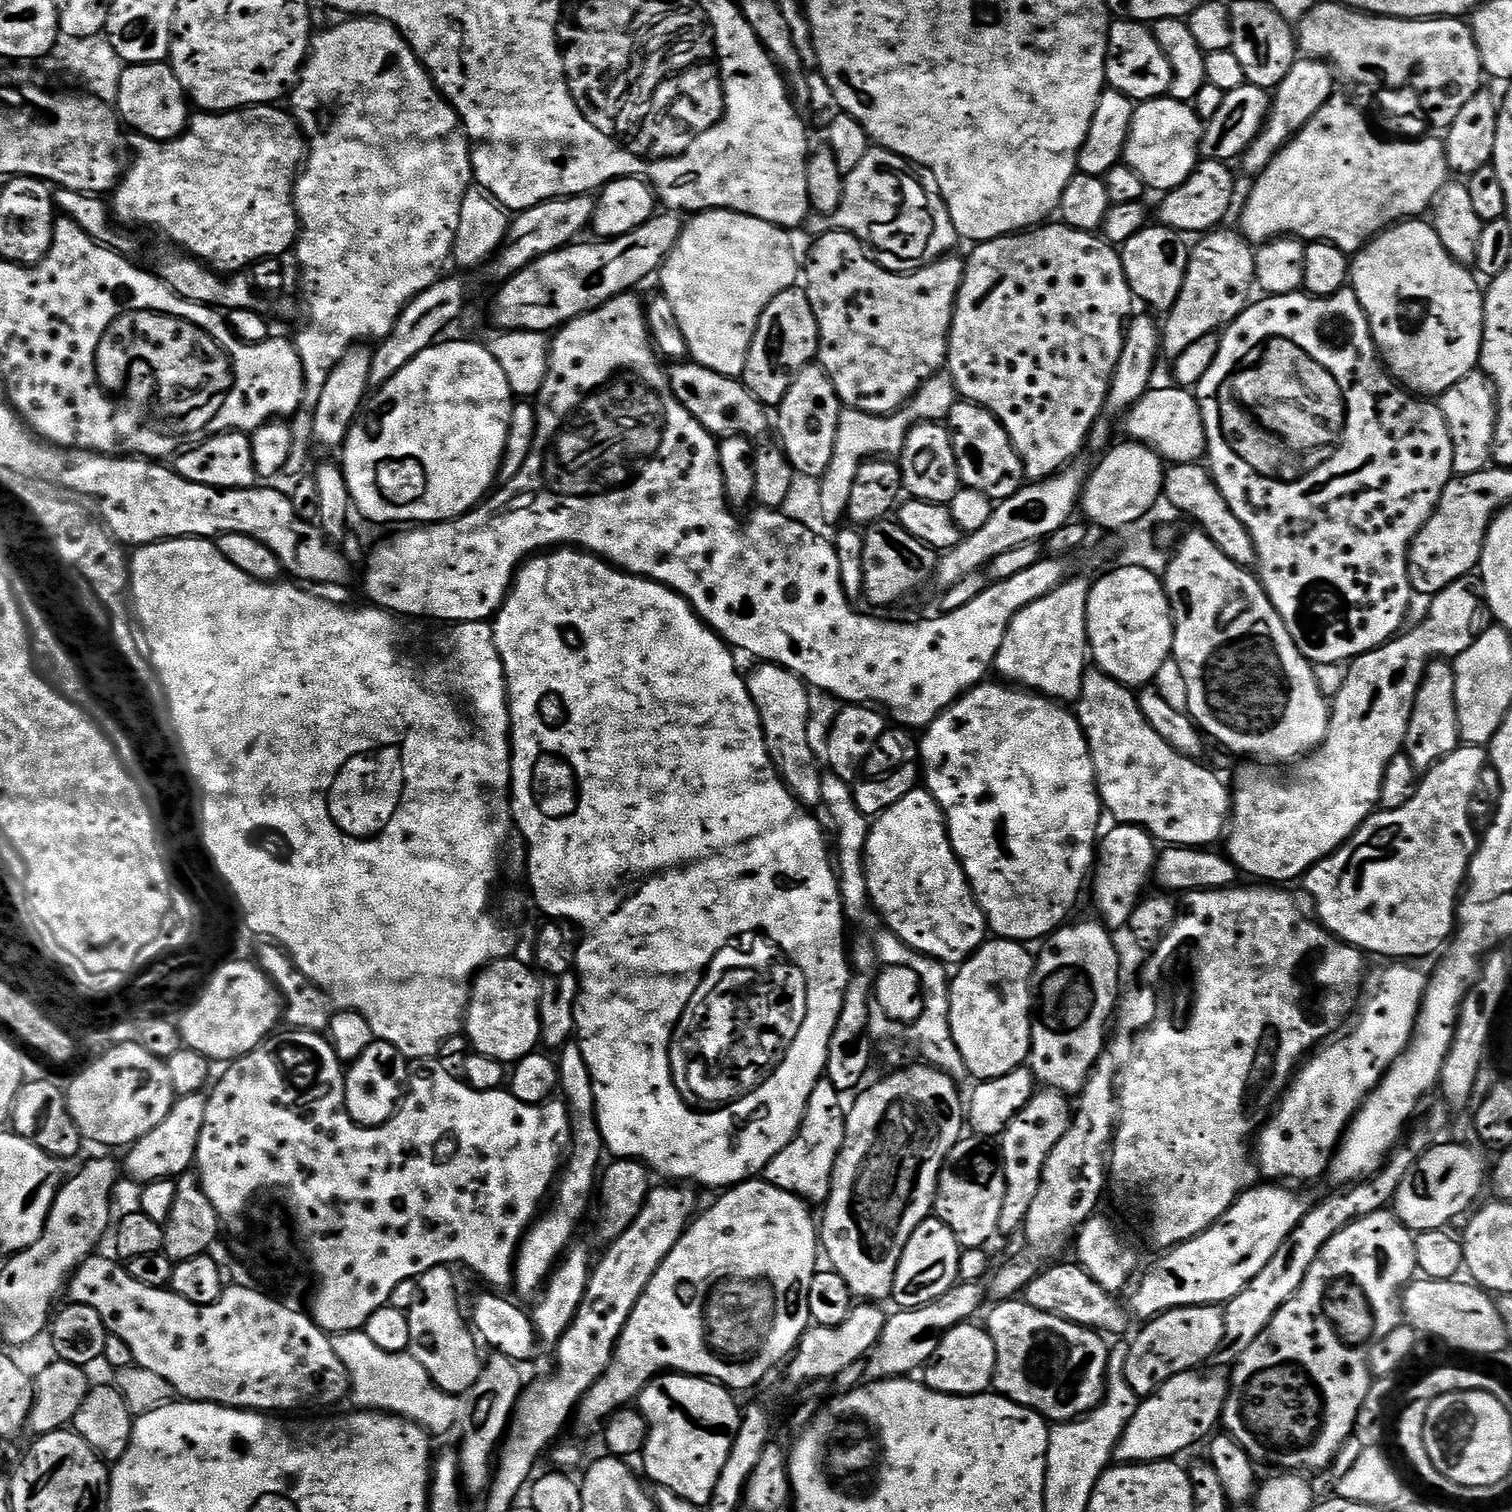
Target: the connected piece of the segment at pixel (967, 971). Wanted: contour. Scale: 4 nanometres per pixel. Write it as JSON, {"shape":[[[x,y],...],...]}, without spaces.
{"shape":[[[989,939],[969,960],[955,969],[948,990],[948,1017],[958,1054],[968,1067],[969,1077],[977,1081],[1002,1078],[1010,1070],[1025,1067],[1032,1050],[1032,966],[1033,953],[1028,953],[1018,940]]]}

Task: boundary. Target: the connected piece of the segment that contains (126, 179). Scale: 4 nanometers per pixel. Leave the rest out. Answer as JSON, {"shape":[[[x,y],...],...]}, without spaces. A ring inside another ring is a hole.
{"shape":[[[254,104],[251,108],[237,108],[235,112],[213,114],[203,110],[197,111],[189,119],[183,136],[173,140],[151,140],[145,136],[133,135],[132,165],[120,177],[110,196],[110,212],[124,224],[141,224],[144,228],[153,228],[165,236],[165,241],[183,250],[187,255],[208,265],[217,274],[240,274],[251,264],[259,260],[271,260],[283,257],[283,252],[291,253],[298,239],[298,221],[296,219],[296,203],[292,201],[292,189],[296,177],[306,159],[306,141],[300,125],[296,123],[291,111],[280,109],[271,104]]]}

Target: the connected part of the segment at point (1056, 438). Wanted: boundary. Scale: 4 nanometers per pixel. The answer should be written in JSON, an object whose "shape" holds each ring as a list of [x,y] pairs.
{"shape":[[[1045,222],[1031,230],[1013,232],[1010,236],[982,240],[973,247],[976,249],[964,260],[964,277],[962,286],[956,295],[952,329],[948,335],[946,372],[951,376],[957,393],[967,403],[977,404],[979,408],[984,408],[990,414],[994,414],[994,418],[998,418],[998,422],[1006,430],[1006,434],[1022,462],[1025,477],[1032,482],[1044,480],[1047,476],[1055,476],[1056,473],[1063,472],[1075,461],[1072,459],[1083,450],[1084,444],[1086,448],[1089,443],[1092,428],[1097,420],[1101,419],[1108,403],[1112,375],[1118,366],[1118,358],[1122,354],[1126,325],[1133,315],[1132,304],[1134,305],[1134,297],[1126,282],[1119,251],[1096,232],[1083,232],[1063,222],[1052,223]]]}

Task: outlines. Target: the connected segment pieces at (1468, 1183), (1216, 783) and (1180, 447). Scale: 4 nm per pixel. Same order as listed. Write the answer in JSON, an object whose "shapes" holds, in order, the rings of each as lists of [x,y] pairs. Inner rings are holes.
{"shapes":[[[[1437,1142],[1421,1155],[1416,1165],[1402,1178],[1394,1201],[1396,1217],[1413,1234],[1447,1229],[1451,1220],[1456,1220],[1486,1188],[1486,1166],[1475,1147],[1464,1142],[1444,1144]]],[[[1099,670],[1085,671],[1079,700],[1074,704],[1076,721],[1082,726],[1088,739],[1090,758],[1096,771],[1096,789],[1103,811],[1113,816],[1116,824],[1133,824],[1144,828],[1153,840],[1164,846],[1207,849],[1216,839],[1225,835],[1230,823],[1230,788],[1223,784],[1200,760],[1178,754],[1170,742],[1166,742],[1146,722],[1140,709],[1137,693],[1105,676]]],[[[1149,387],[1136,405],[1123,413],[1124,432],[1129,441],[1144,444],[1160,455],[1169,465],[1200,464],[1205,459],[1208,443],[1202,422],[1200,403],[1189,389]]]]}

